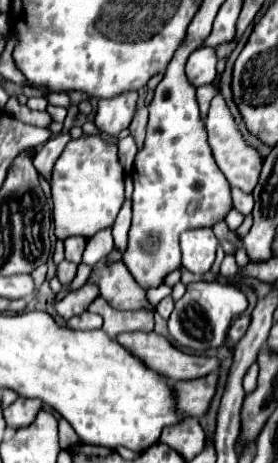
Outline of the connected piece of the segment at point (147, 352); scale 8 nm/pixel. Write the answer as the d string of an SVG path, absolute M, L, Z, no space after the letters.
M121 333L115 341L131 355L139 357L145 367L153 369L169 381L183 381L203 377L219 367L215 357L195 357L175 349L165 337L157 333Z

